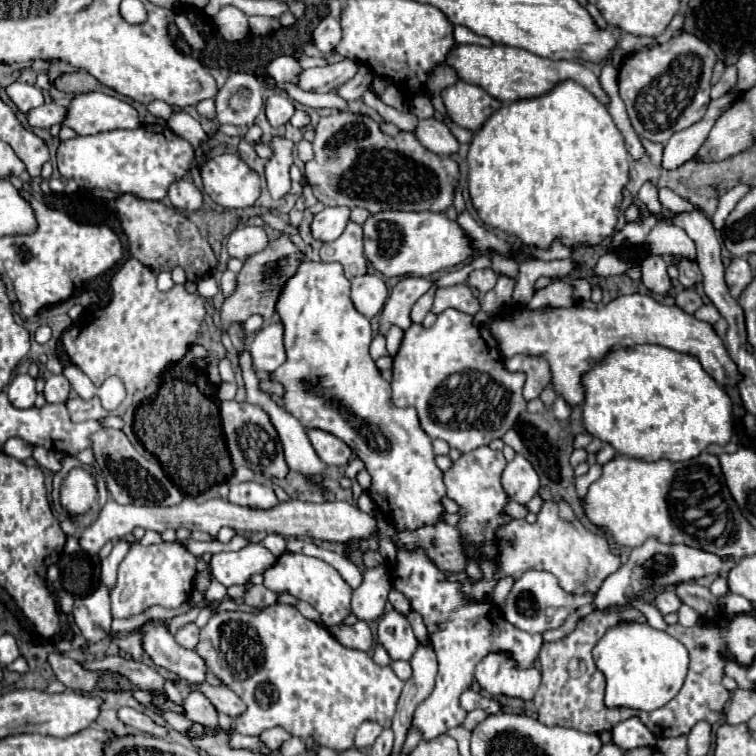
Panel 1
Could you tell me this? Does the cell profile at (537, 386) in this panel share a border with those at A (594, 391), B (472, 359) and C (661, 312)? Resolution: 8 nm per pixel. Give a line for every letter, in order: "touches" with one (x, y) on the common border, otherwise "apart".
A: apart
B: touches (524, 381)
C: touches (534, 355)

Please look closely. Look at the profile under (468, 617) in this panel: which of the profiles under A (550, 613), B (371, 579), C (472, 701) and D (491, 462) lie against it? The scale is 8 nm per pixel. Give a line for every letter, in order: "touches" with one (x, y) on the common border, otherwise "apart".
A: touches (517, 626)
B: touches (389, 577)
C: touches (459, 700)
D: touches (465, 593)

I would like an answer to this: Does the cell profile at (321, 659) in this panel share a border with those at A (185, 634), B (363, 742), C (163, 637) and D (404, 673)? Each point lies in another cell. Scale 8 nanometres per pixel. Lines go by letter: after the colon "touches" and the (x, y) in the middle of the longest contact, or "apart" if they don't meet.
A: touches (198, 639)
B: touches (361, 724)
C: touches (201, 657)
D: touches (395, 674)

